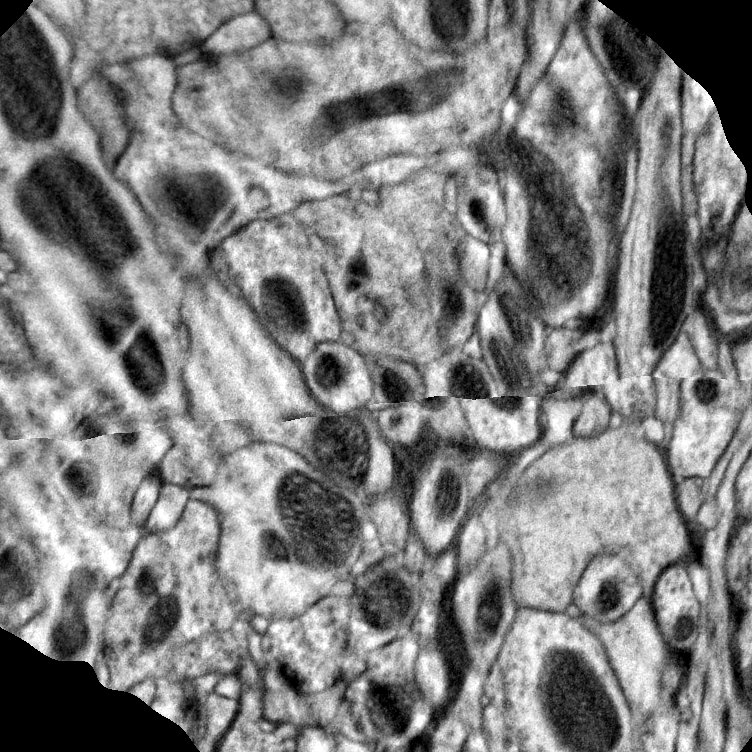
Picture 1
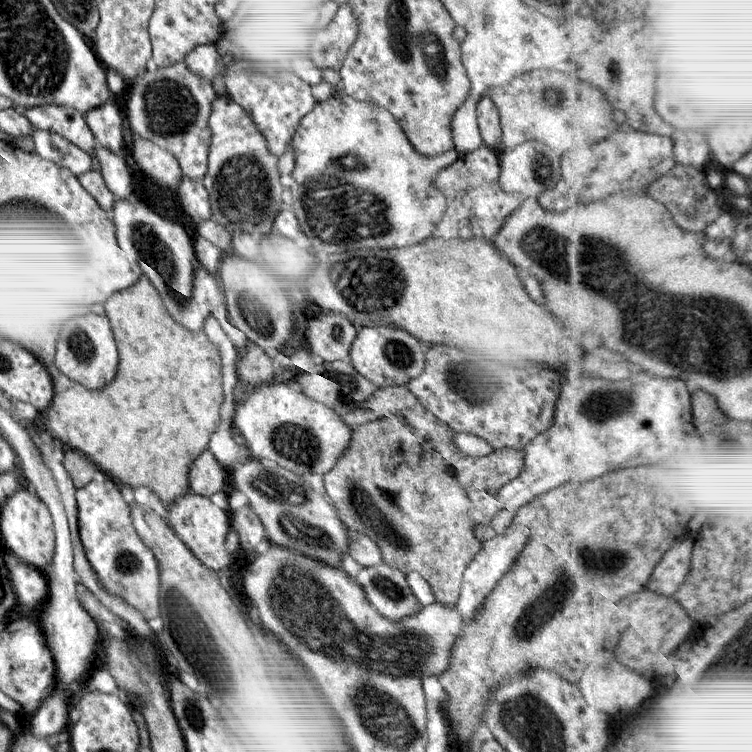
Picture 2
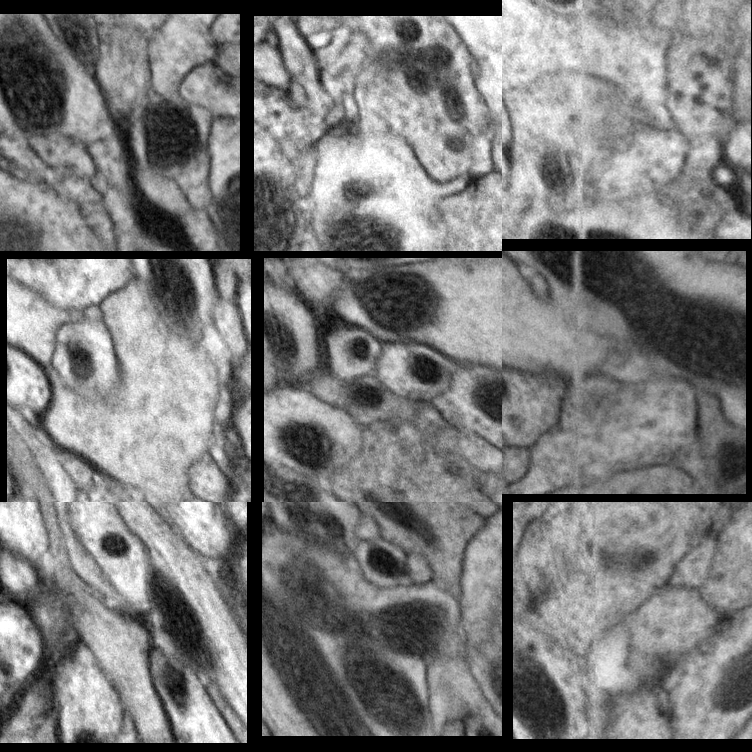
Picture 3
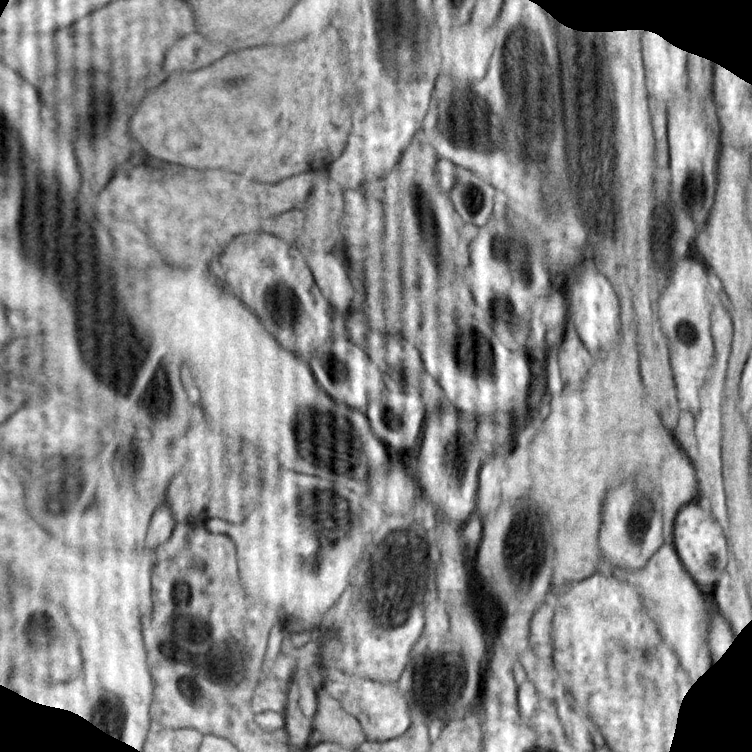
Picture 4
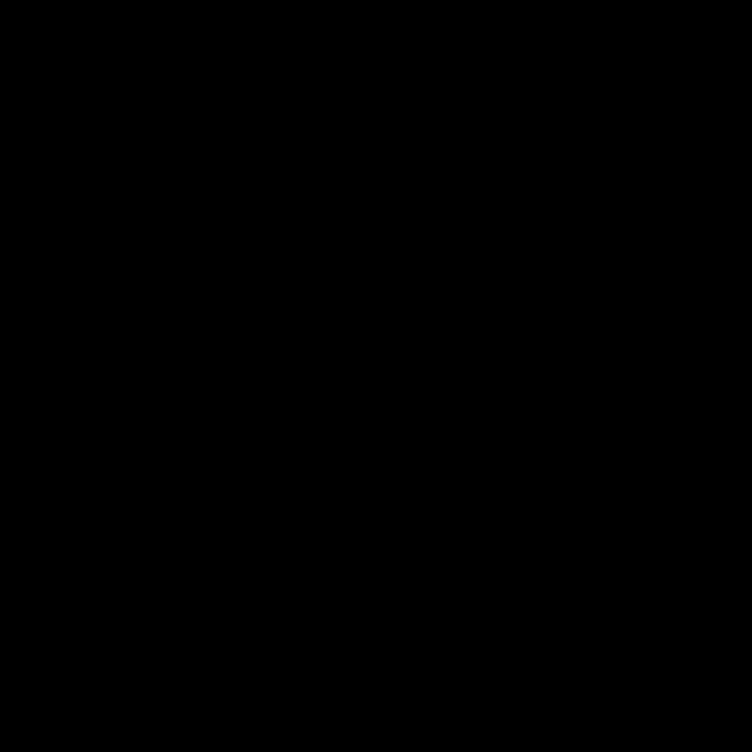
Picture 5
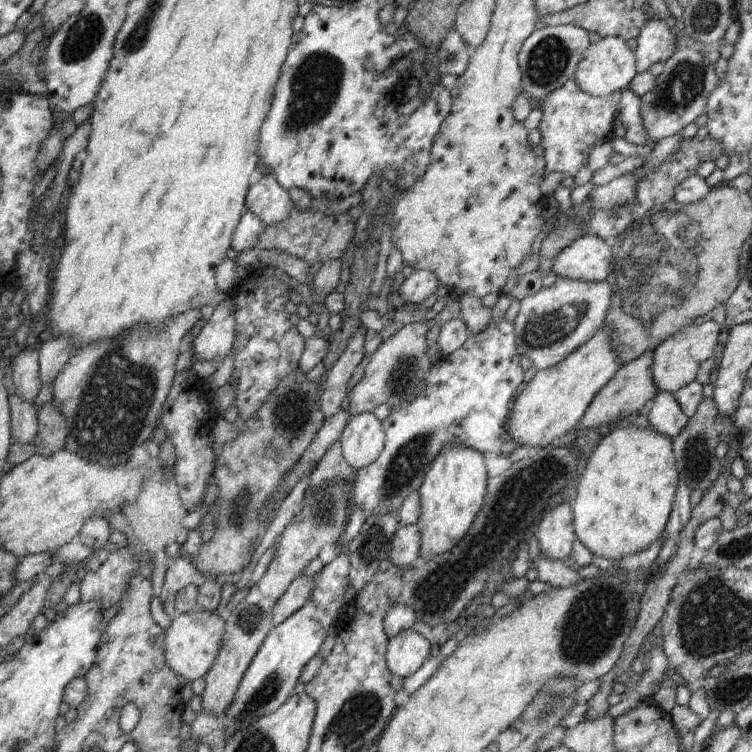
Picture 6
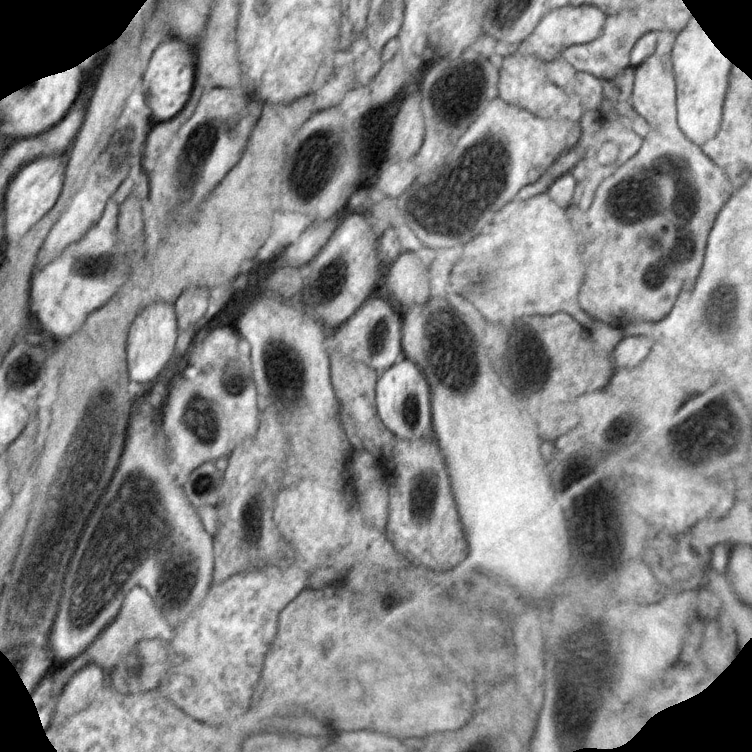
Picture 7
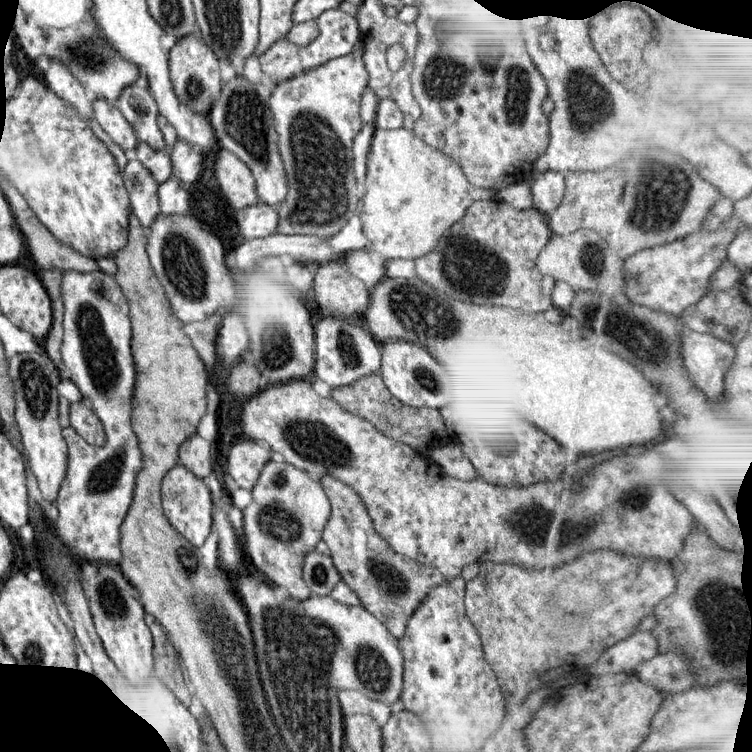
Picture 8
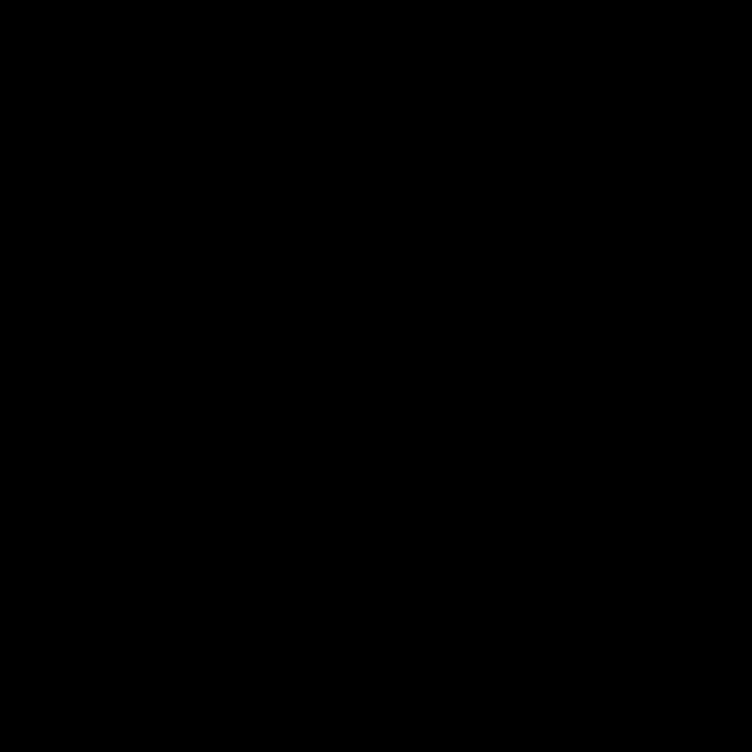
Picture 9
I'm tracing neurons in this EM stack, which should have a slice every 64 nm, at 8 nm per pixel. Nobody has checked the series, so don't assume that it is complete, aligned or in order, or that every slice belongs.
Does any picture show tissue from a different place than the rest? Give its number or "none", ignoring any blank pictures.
6

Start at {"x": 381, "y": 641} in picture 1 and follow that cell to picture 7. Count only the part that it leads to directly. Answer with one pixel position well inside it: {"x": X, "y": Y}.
{"x": 506, "y": 149}

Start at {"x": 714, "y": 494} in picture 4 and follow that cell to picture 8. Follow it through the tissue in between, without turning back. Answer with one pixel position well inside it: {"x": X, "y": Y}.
{"x": 36, "y": 377}

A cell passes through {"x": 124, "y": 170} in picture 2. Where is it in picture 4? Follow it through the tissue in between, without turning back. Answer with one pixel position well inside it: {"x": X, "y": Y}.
{"x": 514, "y": 633}

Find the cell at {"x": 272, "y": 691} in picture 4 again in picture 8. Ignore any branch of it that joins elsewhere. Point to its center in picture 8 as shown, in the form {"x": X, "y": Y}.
{"x": 377, "y": 32}

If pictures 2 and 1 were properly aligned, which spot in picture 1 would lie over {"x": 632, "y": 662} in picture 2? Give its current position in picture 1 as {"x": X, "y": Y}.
{"x": 332, "y": 7}

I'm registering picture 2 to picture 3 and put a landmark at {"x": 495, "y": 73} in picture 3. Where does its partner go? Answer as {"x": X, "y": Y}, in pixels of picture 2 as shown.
{"x": 482, "y": 49}

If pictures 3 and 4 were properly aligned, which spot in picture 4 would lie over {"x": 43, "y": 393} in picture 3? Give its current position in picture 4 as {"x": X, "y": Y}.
{"x": 684, "y": 521}

